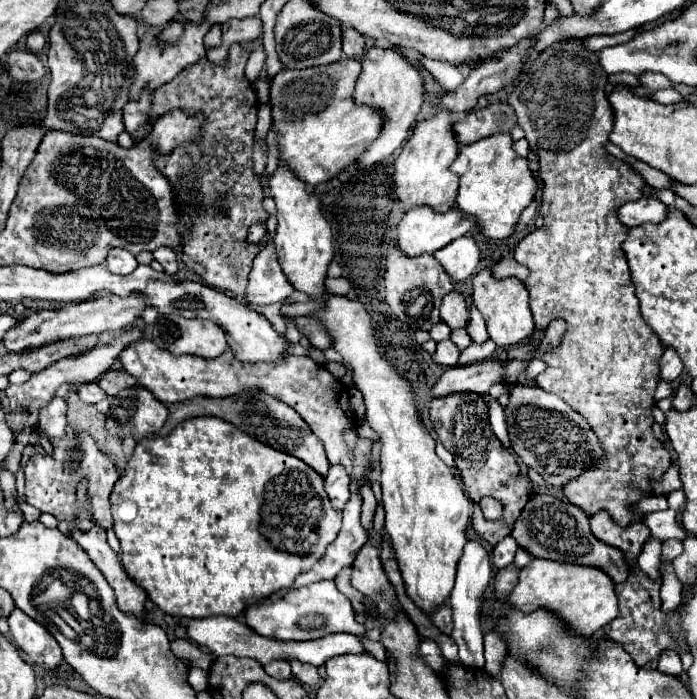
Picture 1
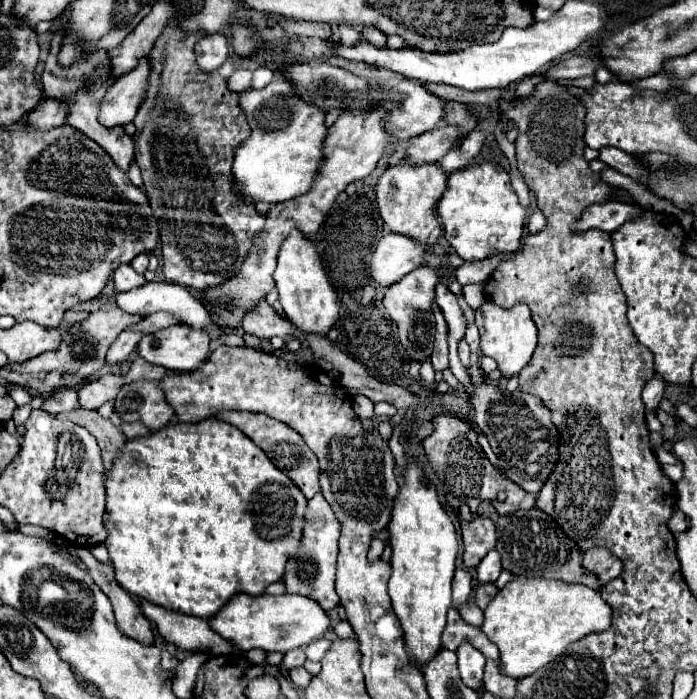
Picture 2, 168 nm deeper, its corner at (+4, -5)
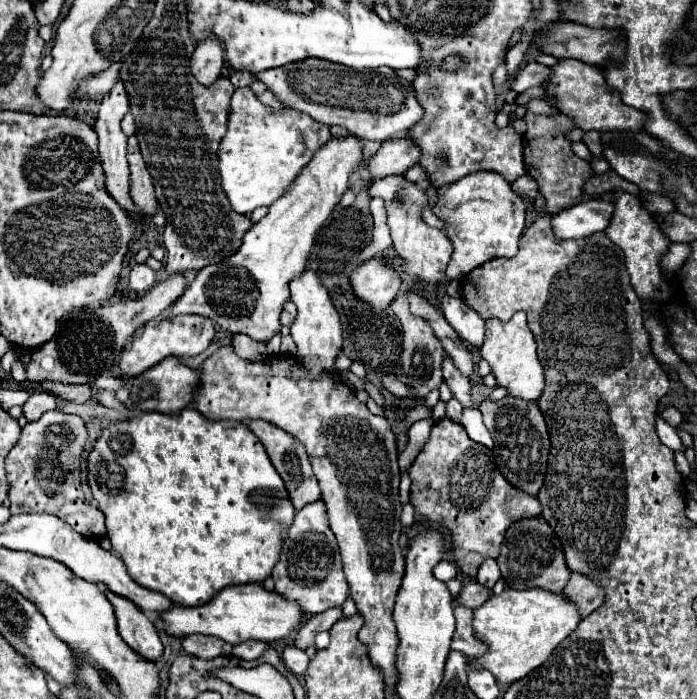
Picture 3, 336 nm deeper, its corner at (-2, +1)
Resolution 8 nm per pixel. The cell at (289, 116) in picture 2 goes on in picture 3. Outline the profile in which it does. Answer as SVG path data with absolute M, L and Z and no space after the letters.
M238 88L232 96L228 132L218 148L222 188L232 208L240 214L250 214L260 206L274 204L330 136L328 126L312 120L308 114L290 106L266 106L252 88Z

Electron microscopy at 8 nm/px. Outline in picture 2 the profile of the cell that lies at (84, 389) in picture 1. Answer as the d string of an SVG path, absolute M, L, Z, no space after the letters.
M60 388L50 398L44 400L42 410L48 414L60 414L78 408L78 392L72 388Z

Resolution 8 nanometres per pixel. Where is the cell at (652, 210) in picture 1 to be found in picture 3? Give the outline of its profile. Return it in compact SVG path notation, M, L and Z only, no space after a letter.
M584 200L554 216L552 220L554 234L560 240L592 236L598 230L608 228L612 214L614 204L610 200Z

